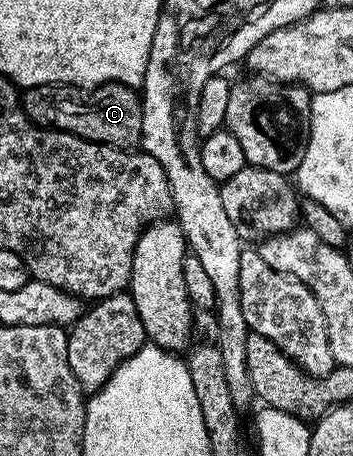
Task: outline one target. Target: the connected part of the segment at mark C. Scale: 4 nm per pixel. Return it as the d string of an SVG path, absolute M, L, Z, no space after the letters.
M105 83L101 87L90 88L64 85L31 87L21 95L21 106L37 126L68 131L70 135L88 139L91 143L106 143L108 147L125 143L133 149L141 141L143 113L140 94L121 83Z

